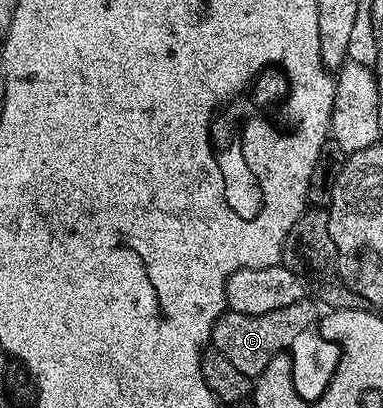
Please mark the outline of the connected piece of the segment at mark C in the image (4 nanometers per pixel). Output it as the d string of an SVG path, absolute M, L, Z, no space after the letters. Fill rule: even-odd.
M309 297L300 299L296 304L288 304L288 308L276 308L276 312L264 312L264 316L248 316L227 312L221 314L214 325L212 335L213 349L218 350L244 376L252 380L268 368L273 358L289 351L296 336L306 328L318 326L320 322L320 306Z

